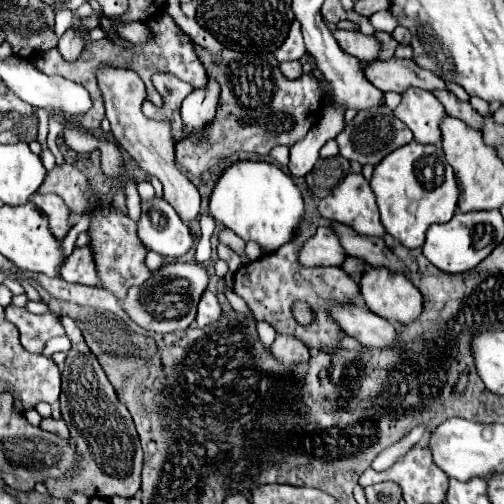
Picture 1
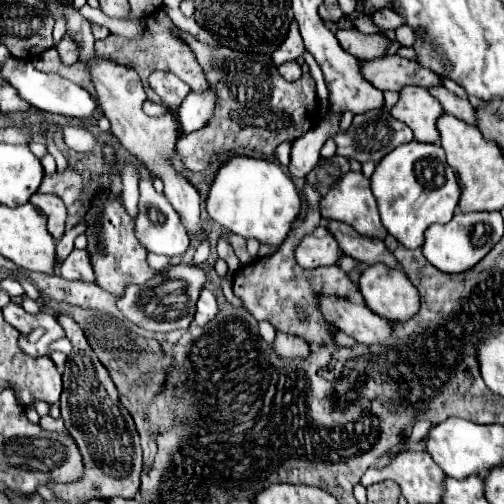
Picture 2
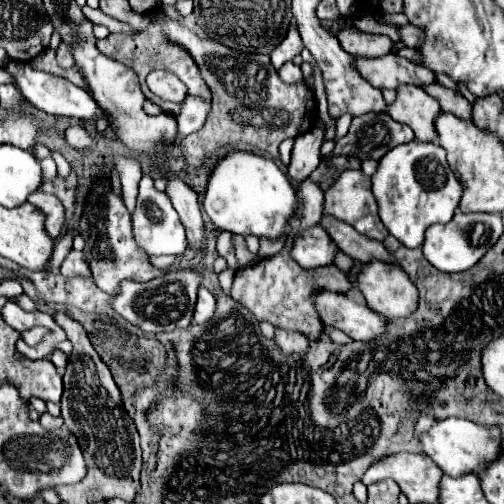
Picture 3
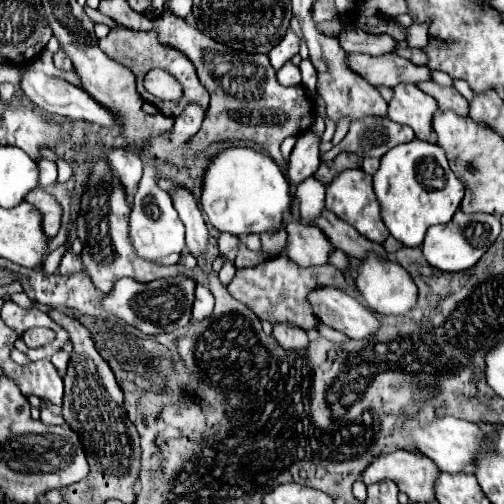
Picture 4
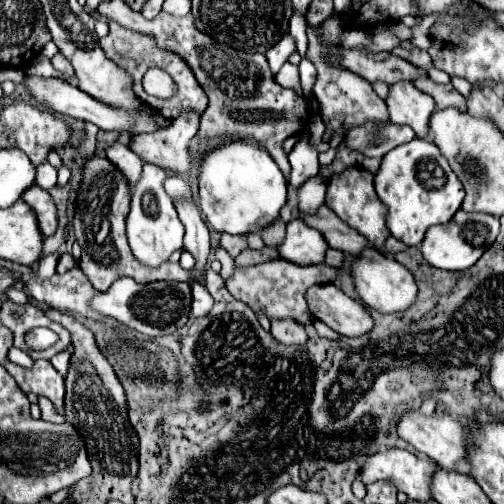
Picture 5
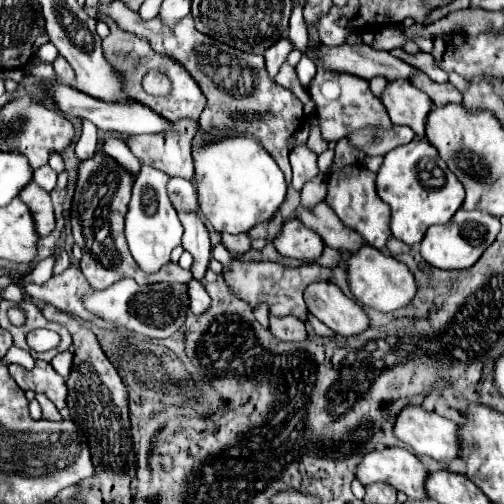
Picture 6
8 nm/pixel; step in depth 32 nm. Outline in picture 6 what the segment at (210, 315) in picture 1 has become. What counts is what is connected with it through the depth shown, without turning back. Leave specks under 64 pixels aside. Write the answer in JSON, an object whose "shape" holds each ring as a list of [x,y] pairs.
{"shape":[[[190,280],[188,284],[188,300],[190,300],[190,310],[194,314],[202,314],[210,306],[210,296],[206,288],[198,280]]]}

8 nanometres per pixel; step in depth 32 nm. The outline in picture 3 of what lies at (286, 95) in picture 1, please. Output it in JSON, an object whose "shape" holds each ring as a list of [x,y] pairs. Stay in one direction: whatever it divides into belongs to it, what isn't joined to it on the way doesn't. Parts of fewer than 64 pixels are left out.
{"shape":[[[172,18],[164,20],[162,32],[170,42],[184,48],[192,56],[192,60],[196,60],[200,76],[204,78],[204,82],[208,82],[208,88],[212,92],[212,110],[208,114],[208,120],[196,134],[184,138],[184,144],[180,144],[182,156],[190,166],[200,166],[202,158],[206,158],[218,146],[240,144],[252,144],[262,152],[268,152],[274,160],[280,160],[280,142],[286,138],[296,138],[312,128],[316,118],[312,92],[304,82],[284,84],[278,78],[278,72],[270,64],[268,56],[236,52],[214,40],[200,38],[196,32]]]}

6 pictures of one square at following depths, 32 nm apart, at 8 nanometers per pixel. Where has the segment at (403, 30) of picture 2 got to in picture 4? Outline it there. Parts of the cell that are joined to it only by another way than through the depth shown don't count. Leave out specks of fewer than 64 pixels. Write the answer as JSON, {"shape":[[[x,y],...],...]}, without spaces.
{"shape":[[[426,21],[422,24],[413,24],[407,28],[406,42],[412,48],[423,49],[428,44],[428,28],[430,21]]]}

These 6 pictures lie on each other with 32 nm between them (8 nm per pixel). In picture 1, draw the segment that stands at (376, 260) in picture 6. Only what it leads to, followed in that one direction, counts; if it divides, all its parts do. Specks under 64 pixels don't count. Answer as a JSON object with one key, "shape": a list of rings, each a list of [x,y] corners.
{"shape":[[[368,268],[360,280],[360,292],[366,306],[390,322],[408,324],[422,312],[422,294],[402,272]]]}

